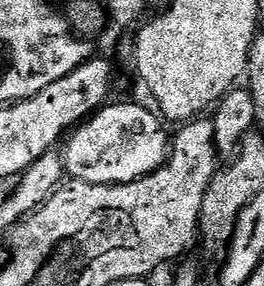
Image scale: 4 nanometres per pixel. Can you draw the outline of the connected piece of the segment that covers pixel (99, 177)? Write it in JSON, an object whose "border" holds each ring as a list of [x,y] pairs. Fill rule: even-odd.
{"border":[[[109,103],[77,125],[62,152],[65,171],[75,180],[96,185],[126,184],[140,180],[165,165],[170,151],[163,121],[140,104]]]}

